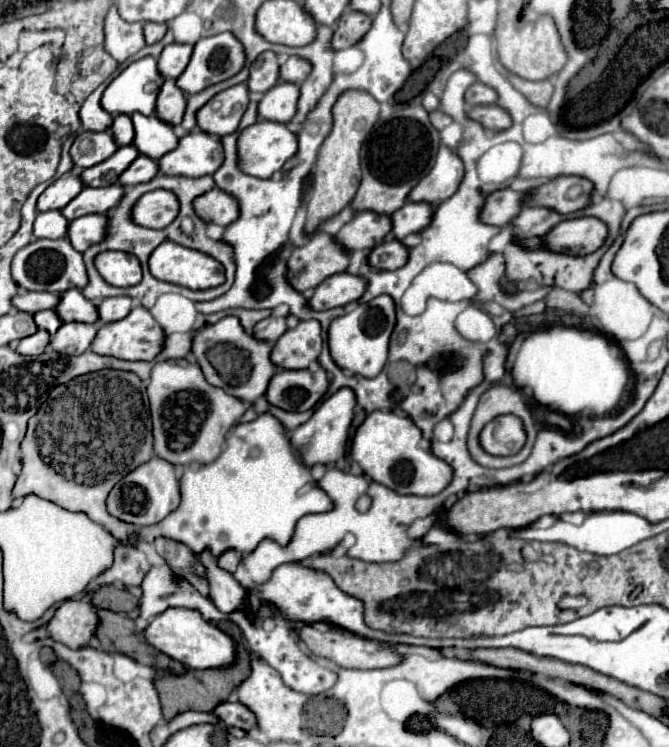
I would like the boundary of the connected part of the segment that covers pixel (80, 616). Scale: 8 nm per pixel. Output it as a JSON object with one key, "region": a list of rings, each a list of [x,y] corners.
{"region":[[[67,600],[55,612],[47,630],[53,640],[77,650],[89,646],[99,626],[97,608],[89,600]]]}

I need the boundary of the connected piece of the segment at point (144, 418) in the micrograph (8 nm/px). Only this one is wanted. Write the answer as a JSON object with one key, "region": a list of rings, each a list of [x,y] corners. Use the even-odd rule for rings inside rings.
{"region":[[[99,370],[77,376],[67,384],[55,386],[47,402],[29,420],[27,434],[21,442],[21,472],[13,486],[13,498],[21,500],[23,494],[39,494],[67,510],[85,512],[93,522],[103,524],[115,538],[127,540],[131,526],[111,518],[105,508],[105,498],[109,490],[139,464],[153,456],[153,436],[151,436],[151,414],[145,384],[135,372],[125,370]]]}

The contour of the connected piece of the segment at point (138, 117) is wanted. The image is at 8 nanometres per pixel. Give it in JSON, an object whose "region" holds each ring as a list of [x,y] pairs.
{"region":[[[131,114],[131,120],[133,120],[133,128],[135,128],[135,138],[133,138],[133,146],[153,158],[153,160],[159,160],[163,154],[171,152],[179,138],[175,136],[173,132],[173,126],[161,122],[155,114],[153,116],[143,116],[143,114]]]}

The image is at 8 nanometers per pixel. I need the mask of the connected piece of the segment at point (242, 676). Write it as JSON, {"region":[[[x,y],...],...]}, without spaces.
{"region":[[[237,646],[237,660],[235,666],[227,670],[189,670],[185,676],[163,676],[155,682],[161,706],[163,706],[163,718],[165,722],[173,720],[181,712],[197,710],[197,712],[213,712],[221,702],[227,702],[229,694],[237,690],[241,682],[245,682],[251,676],[251,660],[245,646]]]}

